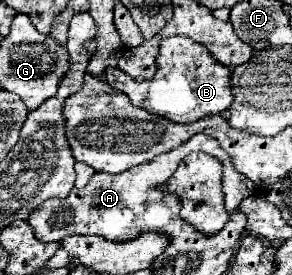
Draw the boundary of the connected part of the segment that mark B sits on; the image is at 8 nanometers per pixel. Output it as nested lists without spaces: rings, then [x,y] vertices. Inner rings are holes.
[[[185,36],[166,38],[161,41],[156,62],[157,71],[151,80],[137,83],[125,72],[119,72],[117,66],[107,68],[105,80],[111,86],[115,86],[115,90],[127,94],[133,106],[143,108],[147,112],[155,112],[157,116],[163,116],[177,124],[193,124],[195,120],[201,120],[203,116],[209,114],[225,114],[225,110],[231,106],[233,102],[233,94],[229,88],[231,70],[211,60],[205,46]],[[189,48],[193,48],[193,72]]]

